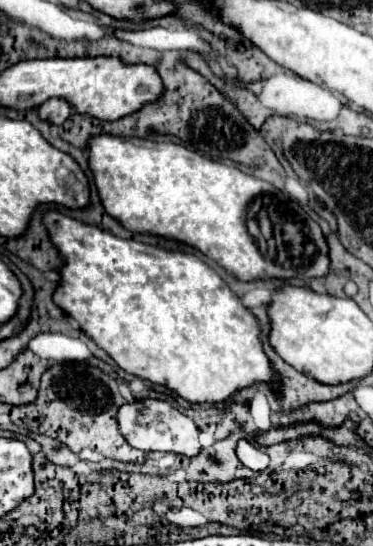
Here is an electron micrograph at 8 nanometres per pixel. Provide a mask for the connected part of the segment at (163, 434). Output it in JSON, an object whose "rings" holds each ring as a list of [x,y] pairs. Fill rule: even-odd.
{"rings":[[[135,399],[133,403],[121,405],[117,411],[117,423],[125,441],[141,451],[173,451],[187,457],[195,457],[201,449],[199,431],[193,419],[179,413],[175,407],[169,405],[169,401],[163,399]]]}

